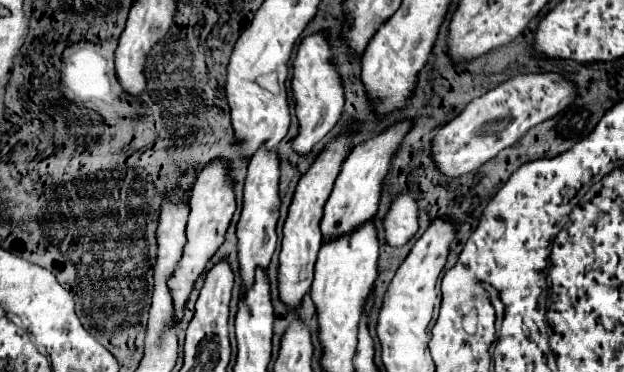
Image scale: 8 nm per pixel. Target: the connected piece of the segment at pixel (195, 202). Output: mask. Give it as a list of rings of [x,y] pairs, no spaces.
[[[219,160],[219,162],[213,162],[213,166],[211,164],[205,166],[193,186],[191,212],[189,212],[189,220],[187,220],[187,228],[185,228],[185,236],[187,236],[185,252],[181,256],[181,262],[177,262],[177,270],[169,276],[169,288],[171,288],[173,304],[175,304],[175,314],[173,314],[175,324],[179,324],[183,320],[183,310],[185,310],[185,304],[191,296],[195,282],[207,268],[209,260],[215,256],[217,248],[225,242],[225,232],[233,218],[233,212],[235,212],[233,182],[229,180],[227,164],[223,164]]]

